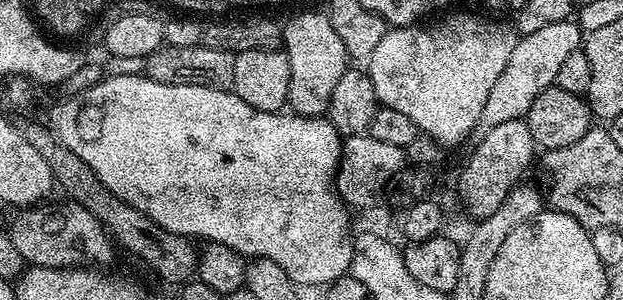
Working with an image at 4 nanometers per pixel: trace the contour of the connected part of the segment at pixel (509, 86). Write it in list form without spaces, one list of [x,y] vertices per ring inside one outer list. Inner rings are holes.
[[[572,19],[555,22],[552,26],[542,26],[535,34],[521,36],[503,66],[503,74],[495,78],[491,94],[483,102],[480,123],[492,126],[499,122],[524,120],[531,110],[531,102],[543,94],[543,90],[554,87],[560,66],[571,54],[575,54],[583,44],[583,32]]]

